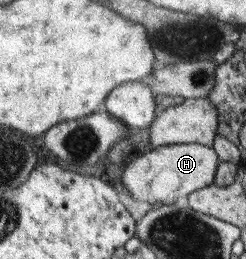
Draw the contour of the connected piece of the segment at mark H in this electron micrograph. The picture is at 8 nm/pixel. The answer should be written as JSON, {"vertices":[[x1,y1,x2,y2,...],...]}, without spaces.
{"vertices":[[197,143,153,147,146,153,137,154,122,169,120,182,138,202,146,200,150,204,162,202,164,205,182,203,190,193,213,184,218,160,213,147]]}

